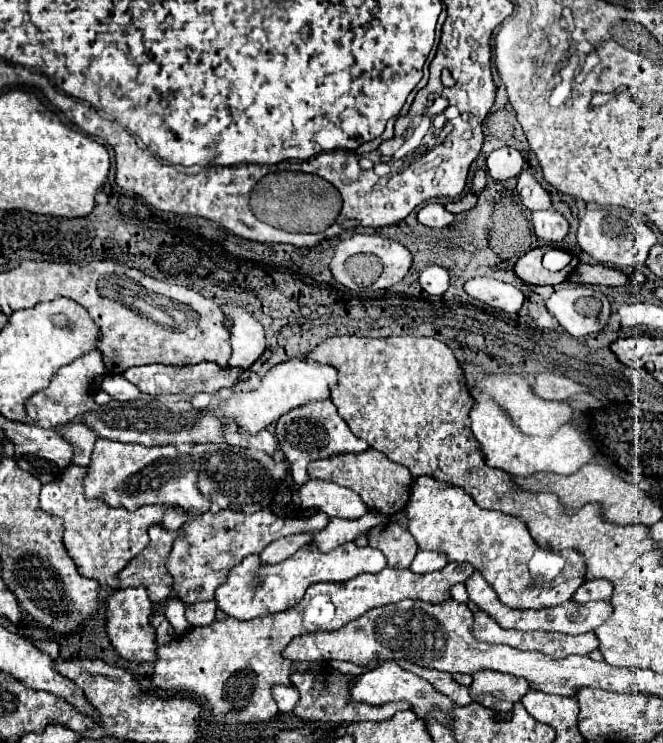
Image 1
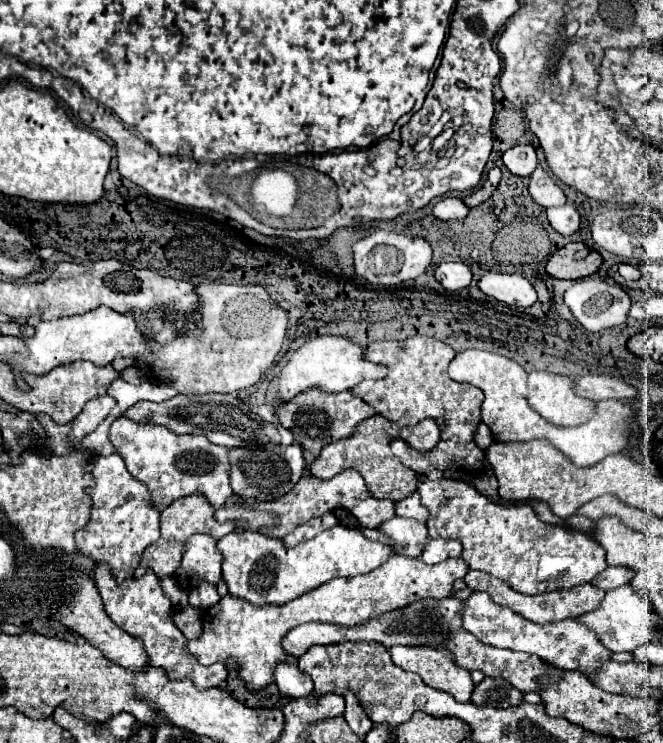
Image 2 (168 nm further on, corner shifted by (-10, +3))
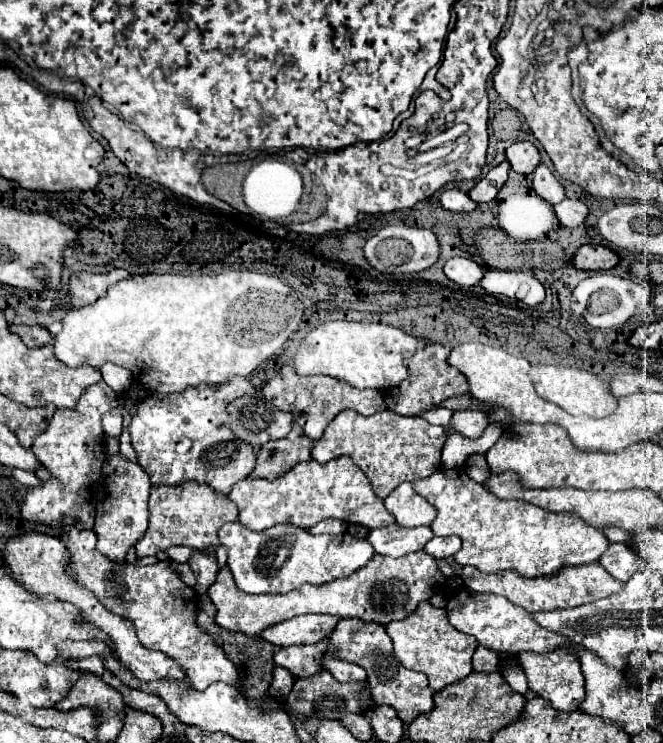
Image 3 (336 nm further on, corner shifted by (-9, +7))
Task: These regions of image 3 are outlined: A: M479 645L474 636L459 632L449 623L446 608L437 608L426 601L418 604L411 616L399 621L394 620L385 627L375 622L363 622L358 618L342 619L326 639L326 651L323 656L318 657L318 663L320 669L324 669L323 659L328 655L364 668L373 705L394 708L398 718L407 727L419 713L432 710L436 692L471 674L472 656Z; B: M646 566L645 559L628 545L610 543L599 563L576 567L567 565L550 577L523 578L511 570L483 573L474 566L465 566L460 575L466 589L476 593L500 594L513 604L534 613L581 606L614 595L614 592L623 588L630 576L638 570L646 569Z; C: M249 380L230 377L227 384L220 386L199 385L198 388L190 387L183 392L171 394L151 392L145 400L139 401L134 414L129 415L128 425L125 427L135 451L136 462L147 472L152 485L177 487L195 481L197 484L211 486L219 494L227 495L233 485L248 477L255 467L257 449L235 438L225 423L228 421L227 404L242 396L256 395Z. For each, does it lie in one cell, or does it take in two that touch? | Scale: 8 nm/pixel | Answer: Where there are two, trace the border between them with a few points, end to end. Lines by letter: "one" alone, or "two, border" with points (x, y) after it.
A: two, border (385, 627), (395, 658), (408, 669), (420, 671), (435, 692)
B: two, border (597, 563), (610, 575), (623, 583)
C: one

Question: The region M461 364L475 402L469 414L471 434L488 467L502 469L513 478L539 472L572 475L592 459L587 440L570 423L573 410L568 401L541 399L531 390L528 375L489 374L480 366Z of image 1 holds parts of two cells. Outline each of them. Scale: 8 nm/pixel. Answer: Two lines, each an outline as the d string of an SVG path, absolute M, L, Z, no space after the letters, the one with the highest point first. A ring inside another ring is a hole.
M464 362L461 364L463 378L475 402L469 414L471 434L488 467L502 469L513 478L525 478L539 472L572 475L592 459L593 455L587 440L583 438L577 426L570 422L559 427L549 437L523 435L514 423L511 423L510 416L482 388L475 386L477 380L487 376L487 371L474 364Z
M488 373L486 377L477 380L475 386L482 388L510 416L511 423L523 435L549 437L559 427L570 422L573 410L569 402L541 399L531 390L528 375Z

